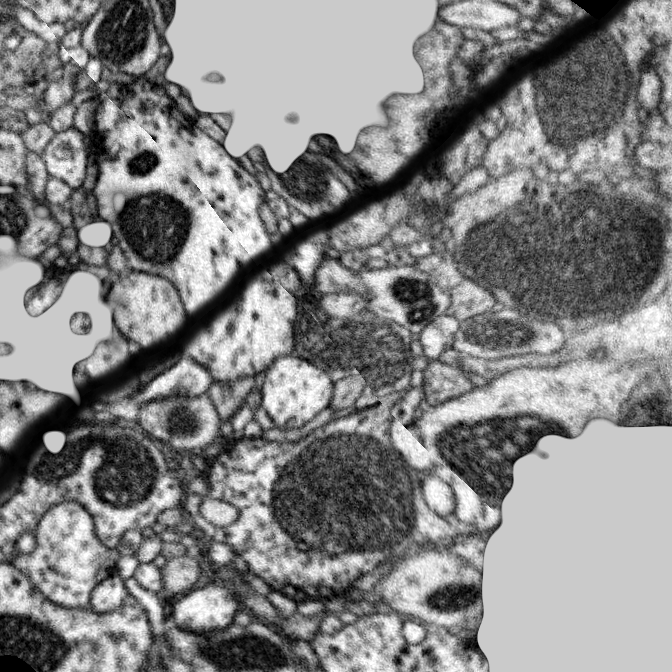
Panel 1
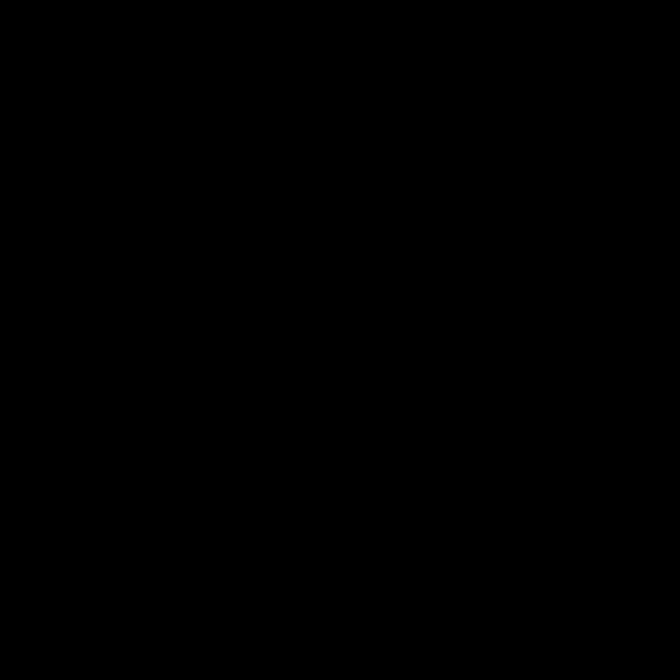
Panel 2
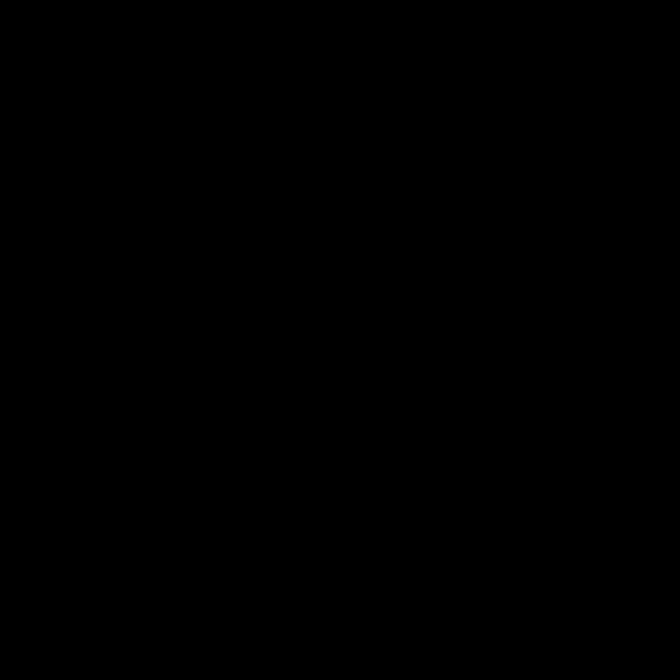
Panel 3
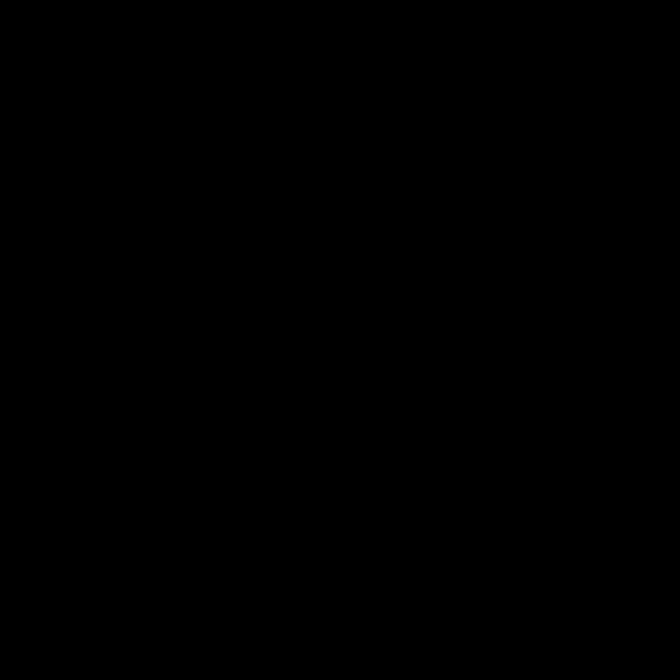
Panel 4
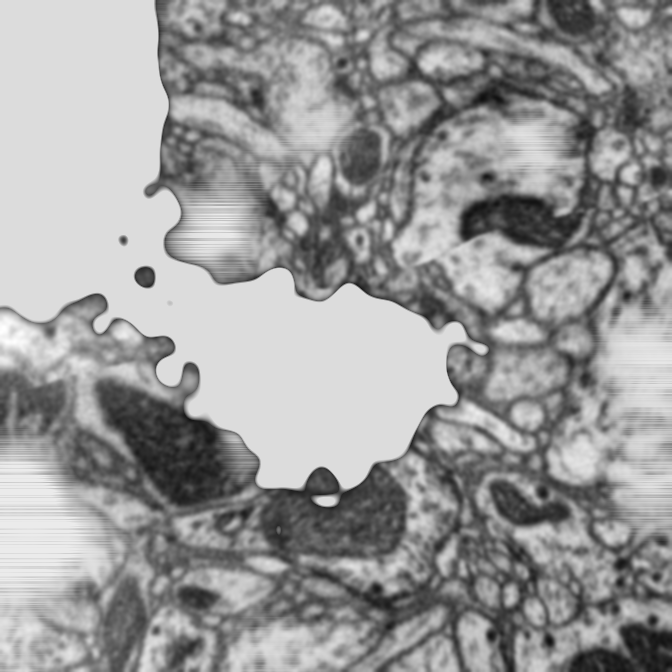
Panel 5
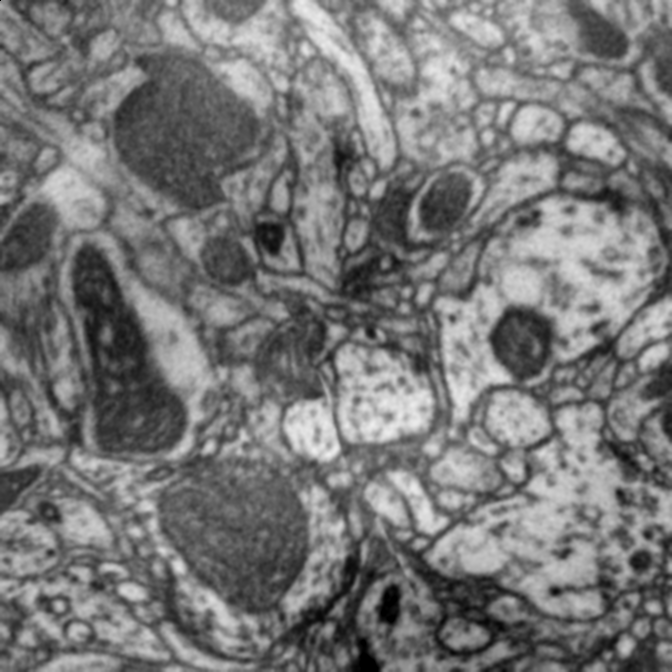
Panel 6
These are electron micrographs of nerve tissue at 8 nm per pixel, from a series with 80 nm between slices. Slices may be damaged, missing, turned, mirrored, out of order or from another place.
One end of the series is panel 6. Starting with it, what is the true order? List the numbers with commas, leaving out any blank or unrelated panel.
6, 5, 1

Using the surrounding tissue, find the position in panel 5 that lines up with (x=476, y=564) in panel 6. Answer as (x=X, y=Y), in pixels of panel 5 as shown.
(x=588, y=470)

